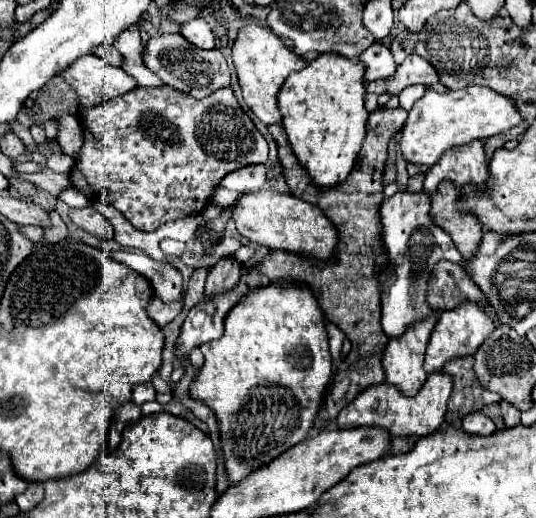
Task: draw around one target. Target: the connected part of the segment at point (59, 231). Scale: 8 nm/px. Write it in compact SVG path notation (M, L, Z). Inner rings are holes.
M56 210L50 212L51 226L44 230L43 240L35 244L35 247L55 244L68 236L68 229Z

